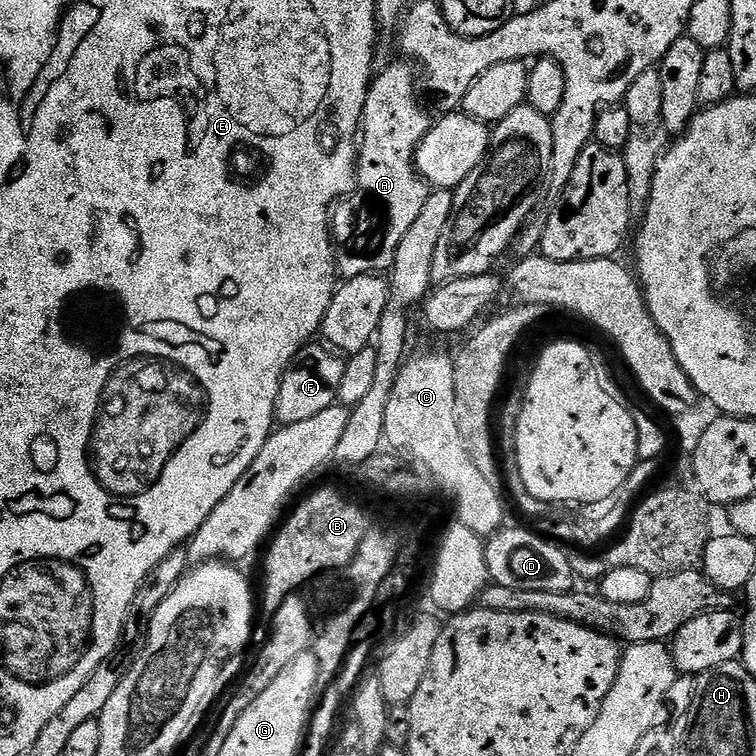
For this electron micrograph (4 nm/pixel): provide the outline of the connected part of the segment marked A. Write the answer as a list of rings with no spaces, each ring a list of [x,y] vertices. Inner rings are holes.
[[[394,62],[383,69],[368,88],[362,139],[358,144],[356,186],[350,196],[352,204],[341,203],[330,216],[336,270],[349,280],[359,276],[371,278],[375,272],[387,273],[394,266],[398,245],[410,226],[414,226],[430,191],[416,170],[416,151],[428,133],[430,119],[416,105],[418,84],[412,81],[409,65],[404,64]]]

